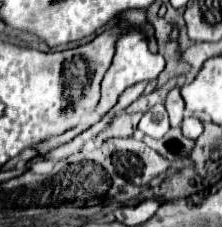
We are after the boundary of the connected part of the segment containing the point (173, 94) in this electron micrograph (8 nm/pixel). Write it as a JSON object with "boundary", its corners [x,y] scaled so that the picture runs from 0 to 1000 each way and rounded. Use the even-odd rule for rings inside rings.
{"boundary":[[[806,388],[770,396],[752,414],[752,441],[743,441],[743,476],[761,493],[761,520],[770,520],[770,564],[806,564],[824,520],[833,520],[833,441],[806,405]]]}

